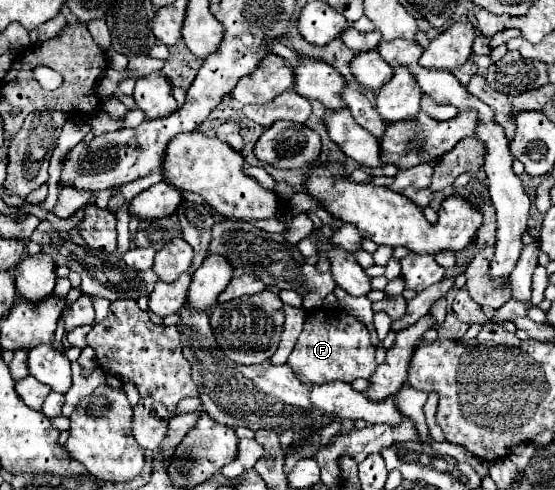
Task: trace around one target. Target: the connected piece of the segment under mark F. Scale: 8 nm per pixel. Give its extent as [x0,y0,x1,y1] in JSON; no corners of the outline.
[287,309,377,385]

